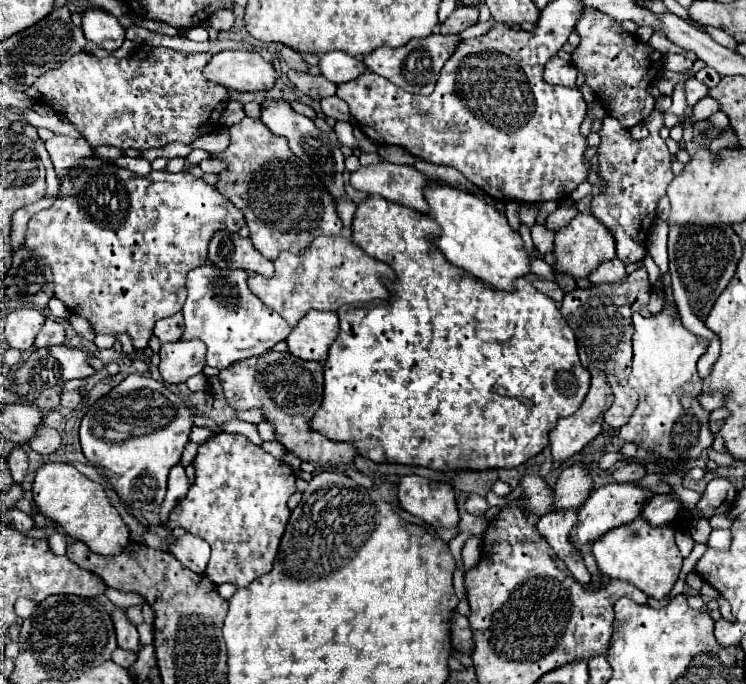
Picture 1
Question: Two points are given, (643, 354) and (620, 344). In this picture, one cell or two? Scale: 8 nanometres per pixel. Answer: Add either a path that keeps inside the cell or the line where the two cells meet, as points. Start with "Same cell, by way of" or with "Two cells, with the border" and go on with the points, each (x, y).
Two cells, with the border (635, 408), (638, 396), (627, 382), (633, 361), (632, 337), (634, 326), (632, 317), (636, 313), (651, 315)

